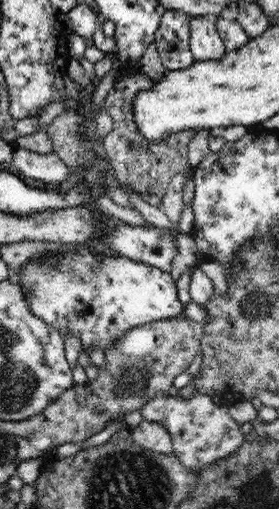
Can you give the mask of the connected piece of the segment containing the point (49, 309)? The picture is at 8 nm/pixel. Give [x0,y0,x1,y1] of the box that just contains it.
[17,252,187,354]

